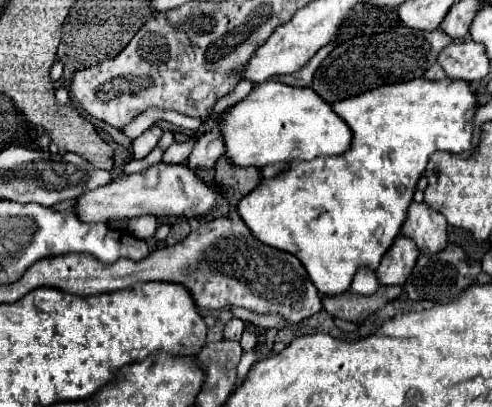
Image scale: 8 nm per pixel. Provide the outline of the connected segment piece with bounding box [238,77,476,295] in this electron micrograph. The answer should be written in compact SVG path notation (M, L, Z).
M414 79L414 81L404 81L398 85L382 85L382 89L370 89L370 93L362 93L362 97L348 97L346 101L338 101L332 105L332 109L344 119L344 123L350 127L352 131L352 145L346 153L338 155L338 157L316 157L314 161L290 161L288 169L278 173L272 179L264 179L252 193L248 193L240 203L238 203L238 213L244 219L244 223L248 225L248 229L254 233L256 239L260 239L262 243L270 245L270 247L278 247L282 251L294 253L302 265L308 271L310 281L316 285L316 289L324 295L338 295L344 293L346 289L350 289L352 285L352 277L354 271L360 267L370 267L376 269L380 265L382 255L388 251L388 247L392 245L392 241L396 239L396 235L400 233L400 227L406 219L406 211L408 205L412 203L412 195L414 195L414 187L420 179L420 175L426 169L428 157L434 151L450 151L450 153L464 153L472 149L472 127L474 127L474 109L476 109L476 95L470 89L470 85L466 81L454 81L454 79L438 79L438 81L430 81L430 79Z

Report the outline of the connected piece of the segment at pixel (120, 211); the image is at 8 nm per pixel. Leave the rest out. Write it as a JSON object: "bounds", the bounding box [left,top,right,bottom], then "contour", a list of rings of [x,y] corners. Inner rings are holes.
{"bounds":[74,163,224,223],"contour":[[[158,163],[144,173],[120,175],[104,187],[82,193],[76,199],[74,211],[78,213],[78,219],[86,223],[108,223],[112,219],[132,219],[148,213],[156,217],[174,215],[190,219],[194,215],[204,215],[210,209],[210,205],[214,205],[218,199],[224,199],[222,191],[218,191],[212,183],[204,183],[188,167]]]}

